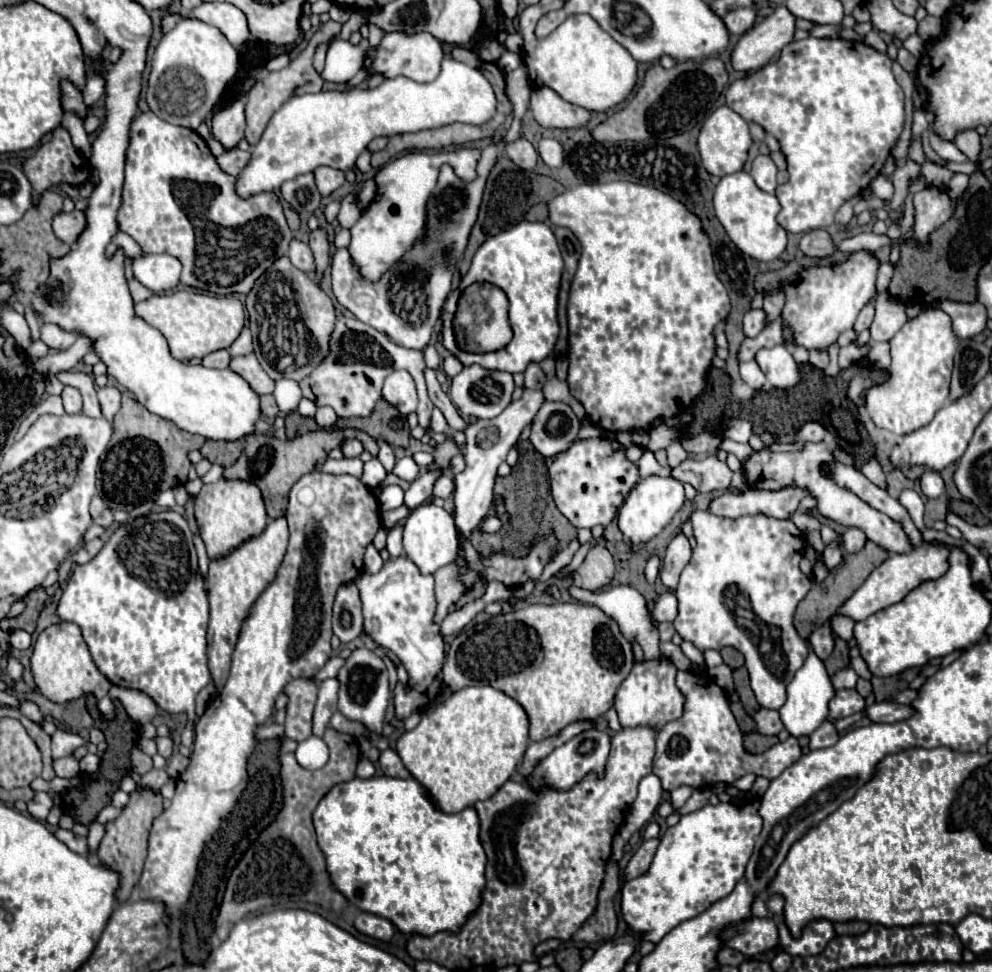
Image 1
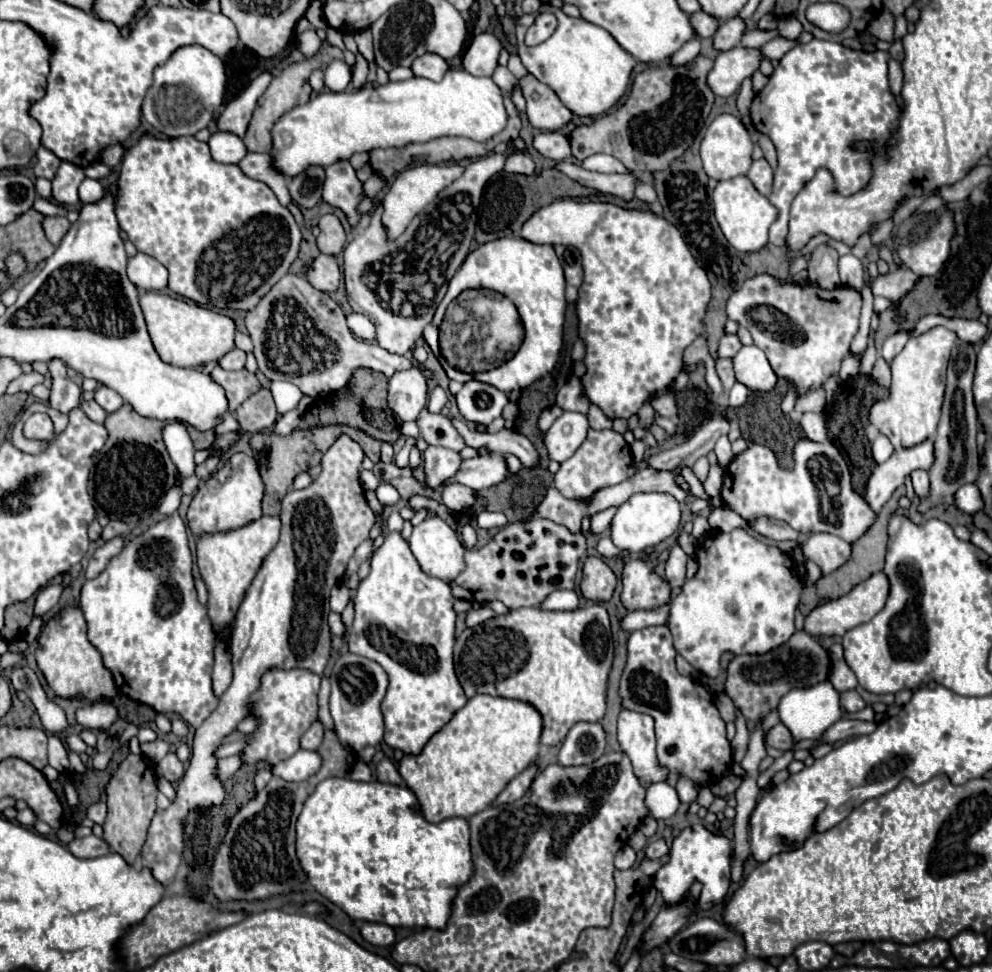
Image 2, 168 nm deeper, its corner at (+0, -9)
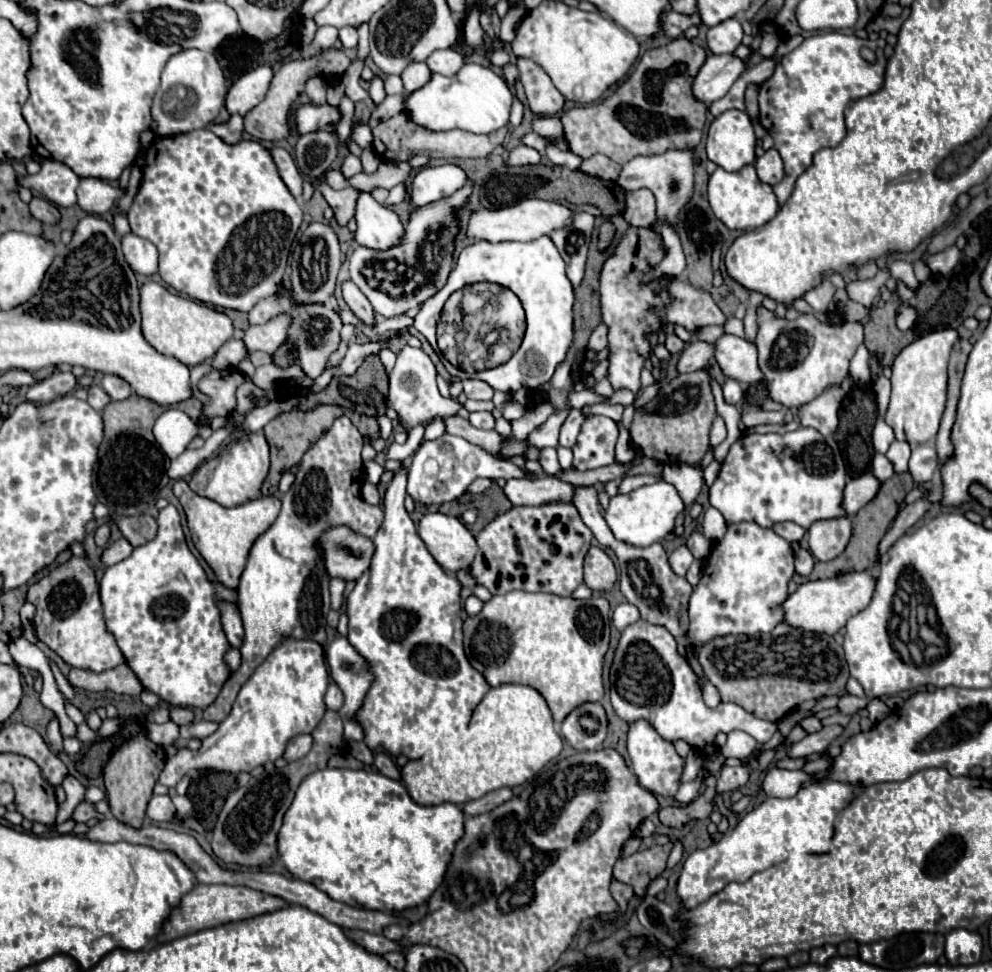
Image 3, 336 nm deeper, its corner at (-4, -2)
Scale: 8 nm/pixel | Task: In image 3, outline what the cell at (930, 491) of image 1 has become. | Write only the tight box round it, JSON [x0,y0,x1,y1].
[909,445,937,483]

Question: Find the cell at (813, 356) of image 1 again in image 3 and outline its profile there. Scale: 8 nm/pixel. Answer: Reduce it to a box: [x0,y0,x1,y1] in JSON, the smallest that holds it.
[799,385,845,435]

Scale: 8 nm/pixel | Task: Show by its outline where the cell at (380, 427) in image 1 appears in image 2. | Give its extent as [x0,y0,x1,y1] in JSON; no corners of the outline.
[301,368,401,444]

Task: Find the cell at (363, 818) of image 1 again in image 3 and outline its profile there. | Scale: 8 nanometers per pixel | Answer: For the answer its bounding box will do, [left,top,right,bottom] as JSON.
[277,767,465,913]

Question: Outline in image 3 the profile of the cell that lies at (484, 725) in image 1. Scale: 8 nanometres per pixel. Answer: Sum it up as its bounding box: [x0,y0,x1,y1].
[401,683,563,805]

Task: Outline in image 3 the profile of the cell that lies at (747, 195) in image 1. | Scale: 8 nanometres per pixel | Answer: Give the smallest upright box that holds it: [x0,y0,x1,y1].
[709,165,779,231]

